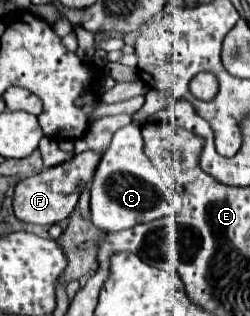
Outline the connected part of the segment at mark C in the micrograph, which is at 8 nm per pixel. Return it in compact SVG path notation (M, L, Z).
M128 124L120 128L108 150L104 152L90 186L90 214L92 224L104 232L118 232L134 228L136 224L152 222L170 216L180 208L180 196L162 186L162 178L144 154L140 126Z

